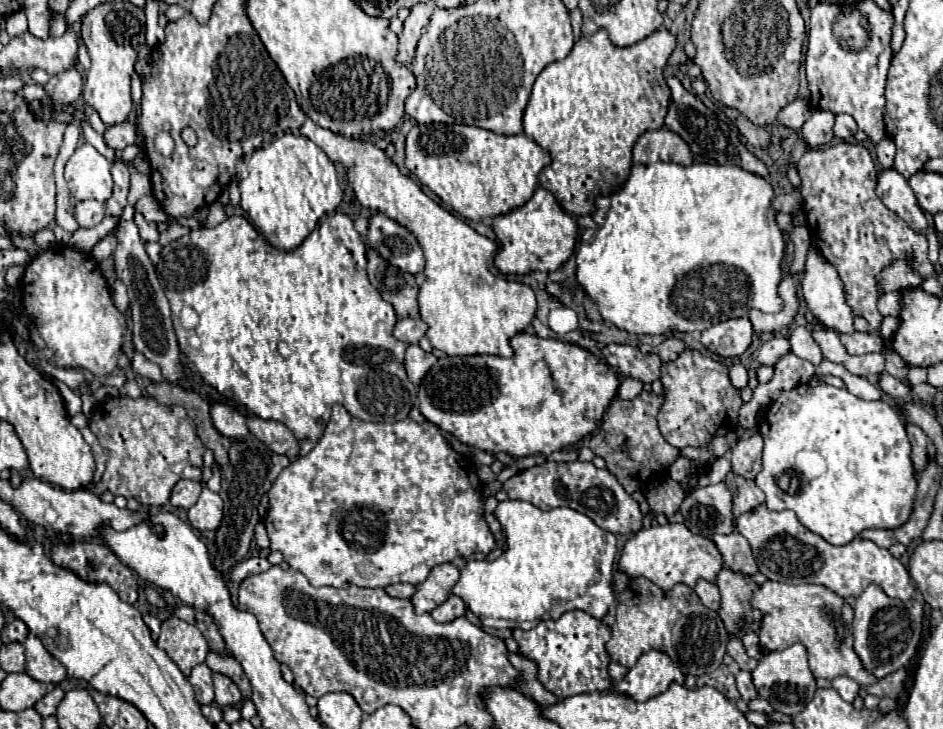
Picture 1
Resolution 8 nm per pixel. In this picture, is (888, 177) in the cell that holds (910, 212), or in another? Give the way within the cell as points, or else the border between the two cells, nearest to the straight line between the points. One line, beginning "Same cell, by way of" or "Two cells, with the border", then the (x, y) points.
Same cell, by way of (911, 211), (895, 187)

